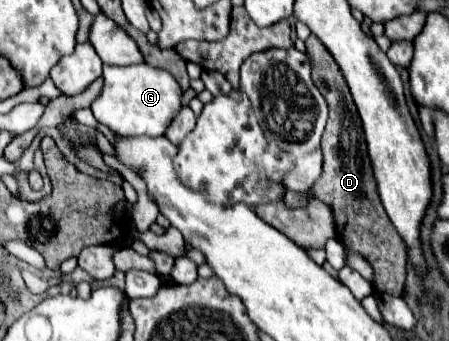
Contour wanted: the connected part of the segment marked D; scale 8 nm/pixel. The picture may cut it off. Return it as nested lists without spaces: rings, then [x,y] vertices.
[[[310,36],[306,40],[306,54],[312,64],[312,80],[320,88],[322,96],[328,102],[330,118],[322,136],[322,152],[324,152],[324,172],[320,180],[312,186],[312,194],[296,196],[294,192],[286,192],[284,200],[286,206],[304,206],[308,198],[320,198],[324,200],[336,218],[338,234],[342,234],[346,226],[346,240],[342,244],[346,248],[352,248],[360,252],[374,268],[376,286],[380,292],[400,296],[406,280],[406,256],[404,256],[404,244],[400,244],[400,236],[396,236],[396,228],[392,228],[392,222],[388,220],[378,192],[376,192],[376,180],[372,176],[372,168],[368,164],[368,152],[364,144],[364,132],[360,124],[360,116],[356,112],[354,100],[348,92],[348,86],[344,84],[344,78],[340,76],[340,68],[336,68],[332,56],[328,56],[324,44]]]

